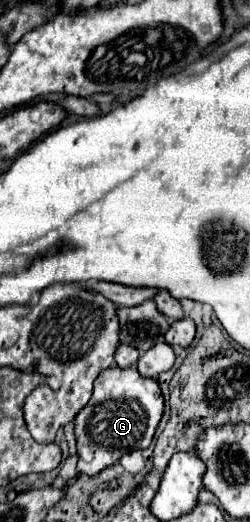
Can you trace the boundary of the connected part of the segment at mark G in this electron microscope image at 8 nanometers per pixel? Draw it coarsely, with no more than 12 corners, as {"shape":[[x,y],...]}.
{"shape":[[109,368],[75,418],[77,470],[143,450],[163,416],[155,378]]}

